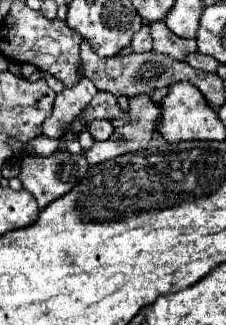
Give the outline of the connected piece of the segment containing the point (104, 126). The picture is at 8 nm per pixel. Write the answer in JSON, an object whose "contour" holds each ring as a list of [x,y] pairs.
{"contour":[[[92,120],[88,124],[88,132],[94,136],[94,140],[108,140],[114,132],[114,126],[108,120]]]}

